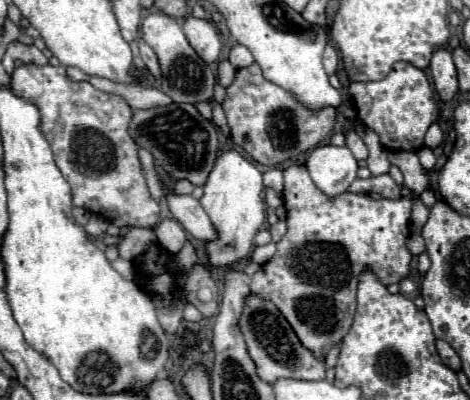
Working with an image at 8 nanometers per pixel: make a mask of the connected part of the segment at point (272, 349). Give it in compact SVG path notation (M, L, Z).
M255 294L247 296L247 304L241 316L243 336L247 340L251 358L257 364L259 378L273 384L279 378L295 378L295 380L325 380L325 360L315 358L311 350L305 350L285 316L277 310L269 300L261 300Z

